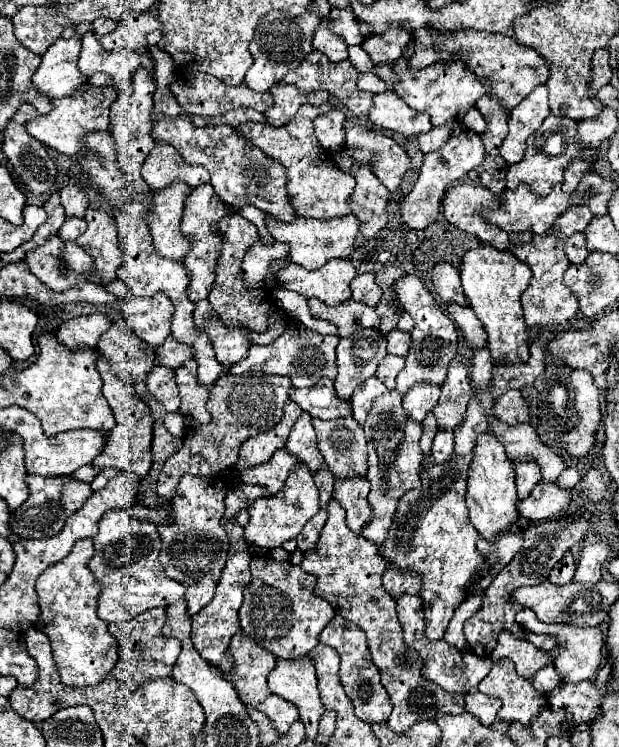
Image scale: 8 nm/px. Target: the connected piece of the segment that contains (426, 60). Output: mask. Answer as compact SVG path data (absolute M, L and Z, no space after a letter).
M416 29L414 31L416 41L416 55L408 59L408 65L414 69L424 69L438 61L454 61L460 57L484 83L486 89L496 95L504 103L504 107L514 109L536 85L542 85L548 81L550 67L548 61L538 51L532 51L530 47L524 47L516 43L514 37L506 35L488 35L474 29L462 29L460 33L454 31L436 31L436 29Z

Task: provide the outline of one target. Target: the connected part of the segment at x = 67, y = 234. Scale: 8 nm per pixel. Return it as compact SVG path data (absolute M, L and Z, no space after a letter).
M70 217L70 219L66 219L66 223L60 227L58 237L60 237L62 241L76 241L76 237L78 237L80 233L84 233L84 231L86 231L86 219Z

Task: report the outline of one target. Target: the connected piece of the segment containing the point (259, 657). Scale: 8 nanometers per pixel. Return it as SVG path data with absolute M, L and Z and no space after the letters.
M244 631L232 637L230 653L236 661L236 669L226 675L226 679L234 683L234 689L242 703L258 707L258 703L272 695L272 691L268 691L266 677L272 671L276 657L268 649L254 643L254 639L250 639Z

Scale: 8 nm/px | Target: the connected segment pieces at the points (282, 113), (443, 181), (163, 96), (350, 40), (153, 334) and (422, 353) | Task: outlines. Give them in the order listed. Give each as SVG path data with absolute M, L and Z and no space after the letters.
M274 85L270 89L270 93L274 95L274 105L264 113L268 123L274 127L286 125L298 111L300 105L304 103L312 103L312 105L322 105L328 101L328 91L312 91L312 93L304 93L298 87L292 85Z
M462 131L456 137L450 137L450 141L440 147L438 151L432 151L424 157L424 163L420 167L420 177L414 185L414 189L404 197L402 201L402 219L406 221L408 227L412 229L424 229L432 225L440 213L440 203L444 197L444 191L448 191L456 181L464 179L476 165L484 161L484 141L480 139L478 133L474 131Z
M158 87L154 93L154 113L156 115L180 115L182 109L176 103L170 87Z
M326 3L326 15L332 17L332 19L340 19L342 21L342 29L338 29L338 35L342 35L348 45L360 45L364 41L360 29L358 29L358 23L354 21L354 15L352 15L350 9L338 11L338 9L334 9L332 5Z
M164 293L154 297L132 297L122 305L124 319L150 347L160 347L170 335L172 311L172 301Z
M404 275L400 281L394 283L394 291L398 293L398 299L404 305L404 309L408 311L408 315L414 319L412 351L408 351L406 367L396 377L396 383L398 383L396 391L400 391L400 395L404 395L408 389L412 389L418 383L434 383L440 387L446 379L446 369L458 351L456 327L452 323L452 319L442 311L442 307L434 301L432 293L426 289L426 285L418 277Z

